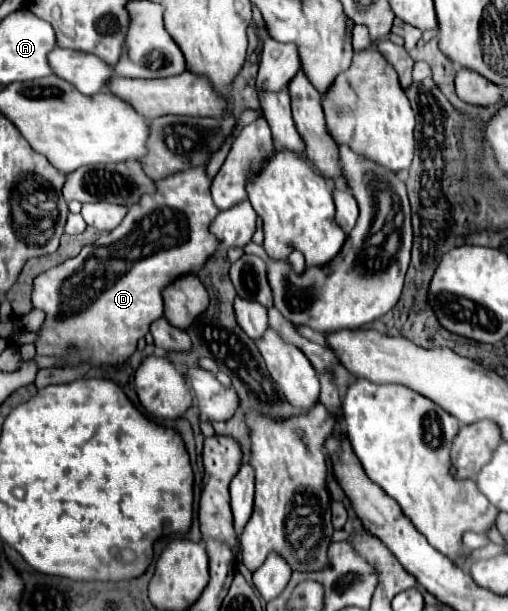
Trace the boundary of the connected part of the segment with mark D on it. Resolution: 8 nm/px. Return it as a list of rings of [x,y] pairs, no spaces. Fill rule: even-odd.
[[[206,163],[170,173],[156,181],[154,193],[142,195],[140,201],[130,207],[124,221],[112,233],[100,237],[94,245],[86,245],[76,257],[66,259],[62,265],[40,273],[34,279],[32,305],[44,311],[46,319],[38,331],[36,353],[62,357],[68,361],[68,367],[78,367],[82,363],[124,363],[136,351],[138,339],[142,339],[150,331],[150,325],[164,315],[162,291],[166,285],[204,267],[220,247],[220,241],[208,229],[220,213],[210,197],[210,183],[212,179],[206,173]]]

